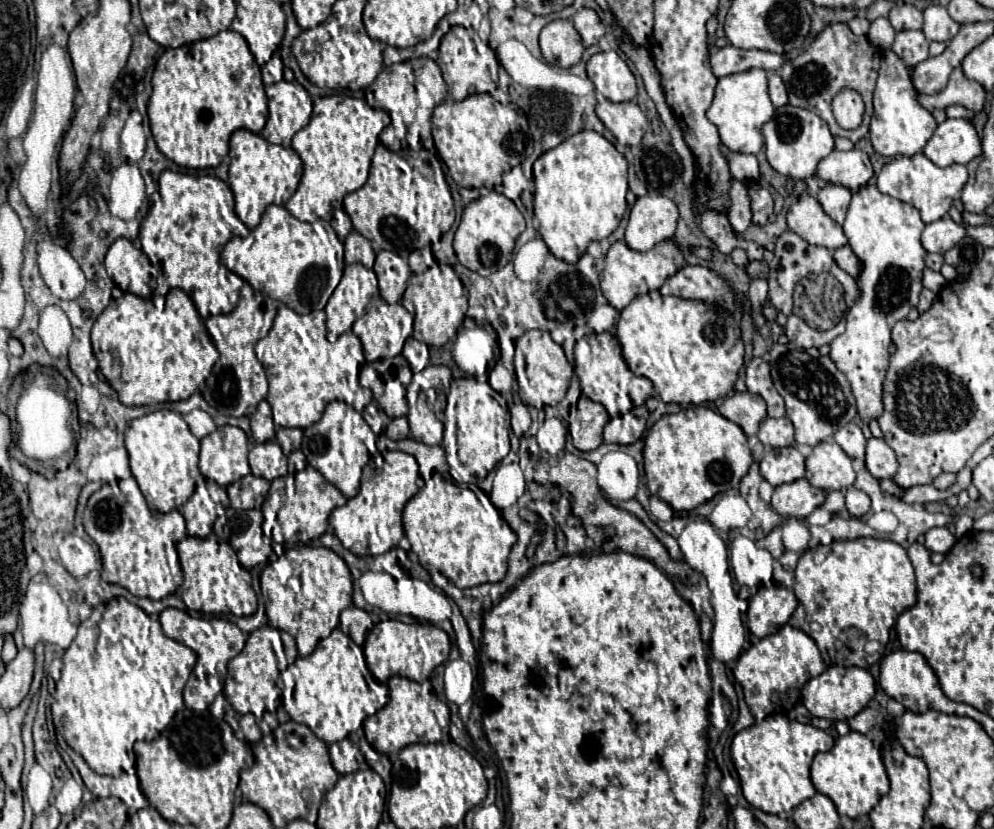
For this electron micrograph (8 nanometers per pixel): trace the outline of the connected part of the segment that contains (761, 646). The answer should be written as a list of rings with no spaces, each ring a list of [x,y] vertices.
[[[782,626],[776,634],[762,638],[758,644],[744,650],[736,662],[734,678],[744,690],[744,700],[756,720],[764,720],[770,714],[788,714],[798,702],[804,684],[822,674],[826,664],[822,662],[816,642],[798,628]]]

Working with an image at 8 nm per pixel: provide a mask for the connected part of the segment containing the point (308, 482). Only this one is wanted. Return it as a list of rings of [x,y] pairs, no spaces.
[[[306,466],[302,472],[289,473],[286,477],[279,478],[288,478],[286,480],[286,486],[288,486],[286,492],[290,494],[290,498],[288,498],[288,504],[284,504],[278,510],[278,520],[276,520],[278,526],[268,526],[266,524],[266,516],[262,512],[264,535],[267,536],[267,532],[269,531],[268,536],[272,541],[280,544],[286,542],[288,544],[298,544],[298,542],[306,544],[306,542],[310,542],[314,538],[320,538],[326,532],[326,528],[328,528],[328,516],[330,516],[330,512],[334,508],[346,504],[346,498],[342,496],[342,492],[336,486],[332,486],[330,482],[326,482],[326,478],[318,470],[314,470],[312,466]]]

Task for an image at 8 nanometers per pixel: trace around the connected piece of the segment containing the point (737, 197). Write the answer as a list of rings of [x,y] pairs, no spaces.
[[[732,178],[728,198],[730,198],[730,206],[726,208],[726,216],[734,232],[744,232],[752,224],[752,210],[750,210],[750,198],[746,186],[742,186],[742,182]]]

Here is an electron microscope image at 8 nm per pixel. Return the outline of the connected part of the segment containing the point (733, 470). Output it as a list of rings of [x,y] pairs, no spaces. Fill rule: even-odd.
[[[706,406],[684,408],[678,414],[662,416],[644,438],[644,472],[648,490],[674,510],[694,510],[696,506],[712,500],[718,492],[738,490],[738,482],[748,472],[750,462],[752,454],[742,428]]]

